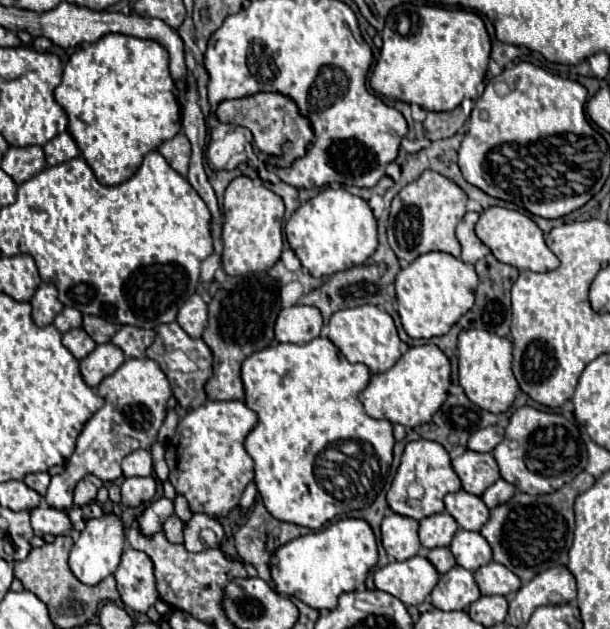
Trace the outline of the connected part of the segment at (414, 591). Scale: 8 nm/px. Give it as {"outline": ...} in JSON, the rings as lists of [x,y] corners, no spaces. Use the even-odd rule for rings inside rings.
{"outline":[[[412,556],[410,560],[392,562],[380,570],[376,570],[374,584],[378,590],[400,598],[406,606],[422,604],[426,600],[426,596],[432,592],[434,584],[438,584],[438,570],[434,568],[434,564],[430,564],[430,560],[426,560],[426,556]]]}

